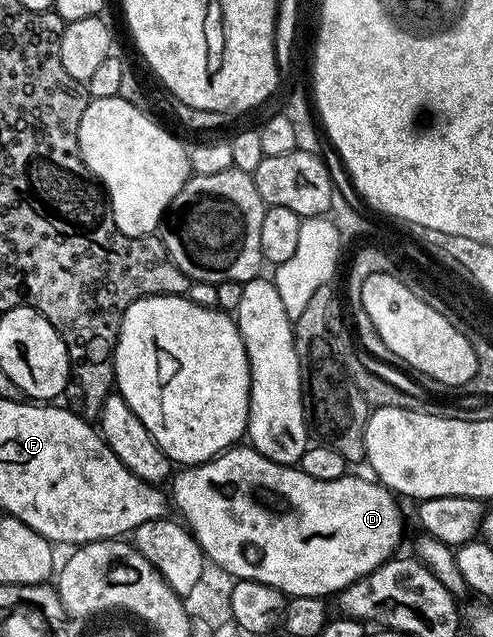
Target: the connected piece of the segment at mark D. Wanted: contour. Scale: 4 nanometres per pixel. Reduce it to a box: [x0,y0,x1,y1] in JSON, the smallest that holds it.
[170,444,404,598]

